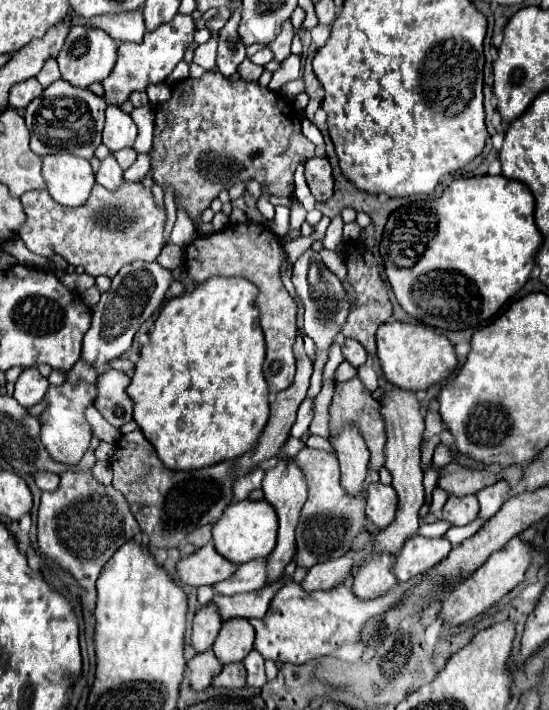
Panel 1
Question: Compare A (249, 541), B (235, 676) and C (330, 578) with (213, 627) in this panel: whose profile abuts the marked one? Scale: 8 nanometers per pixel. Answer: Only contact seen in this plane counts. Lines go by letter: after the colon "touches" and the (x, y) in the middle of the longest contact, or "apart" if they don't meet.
A: apart
B: apart
C: apart

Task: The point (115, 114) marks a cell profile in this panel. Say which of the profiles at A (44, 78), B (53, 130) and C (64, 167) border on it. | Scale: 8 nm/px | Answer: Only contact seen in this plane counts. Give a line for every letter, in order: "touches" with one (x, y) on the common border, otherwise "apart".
A: apart
B: touches (104, 123)
C: apart

